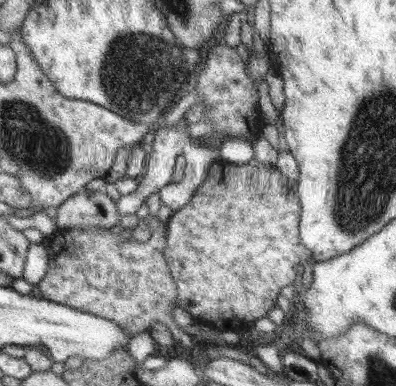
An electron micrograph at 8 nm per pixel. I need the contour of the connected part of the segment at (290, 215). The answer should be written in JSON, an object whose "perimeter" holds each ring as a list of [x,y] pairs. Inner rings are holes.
{"perimeter":[[[254,159],[248,161],[246,165],[232,165],[232,163],[224,163],[220,161],[220,169],[222,169],[222,177],[208,177],[192,195],[190,203],[184,205],[182,209],[178,209],[164,225],[166,225],[166,261],[170,265],[170,273],[174,273],[174,283],[178,287],[178,307],[182,307],[186,313],[192,315],[194,321],[202,321],[208,323],[210,329],[234,329],[234,327],[250,327],[252,321],[266,317],[268,309],[274,309],[274,299],[280,293],[282,287],[290,285],[296,279],[296,271],[294,267],[304,263],[306,259],[312,259],[312,251],[306,249],[302,245],[300,239],[300,215],[302,215],[302,207],[298,201],[298,195],[294,193],[294,181],[288,179],[286,175],[282,175],[276,165],[266,165],[266,163],[256,163]]]}

